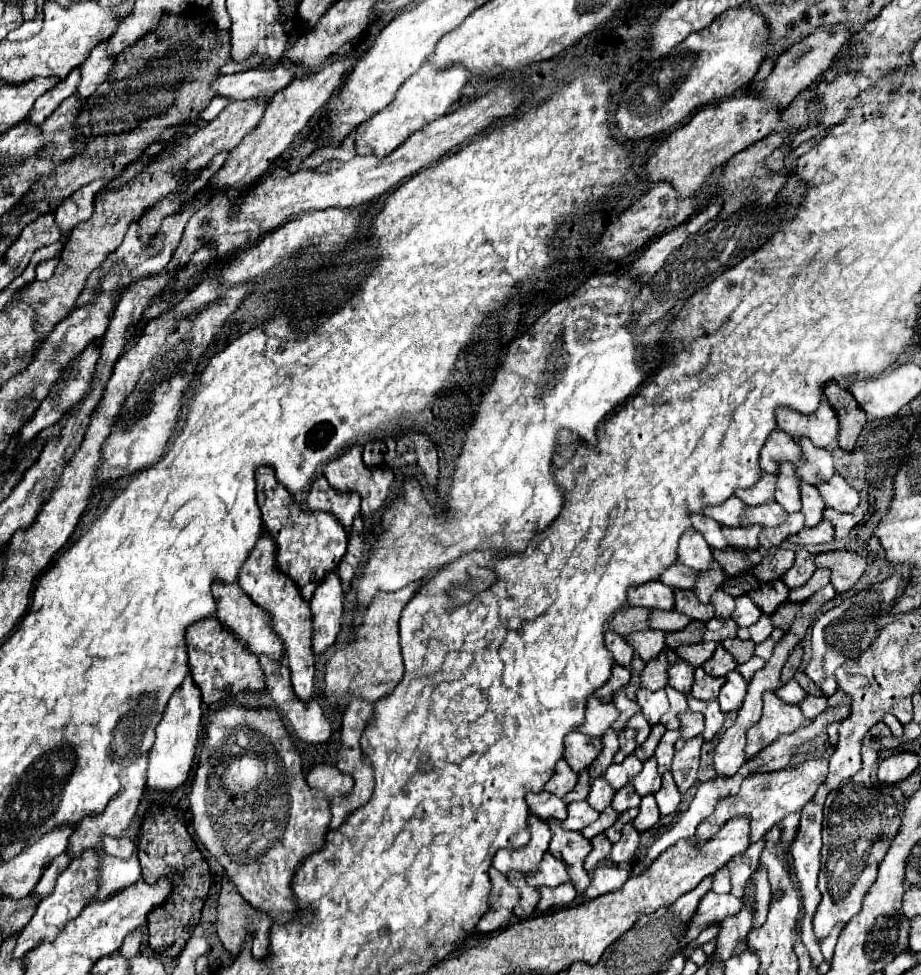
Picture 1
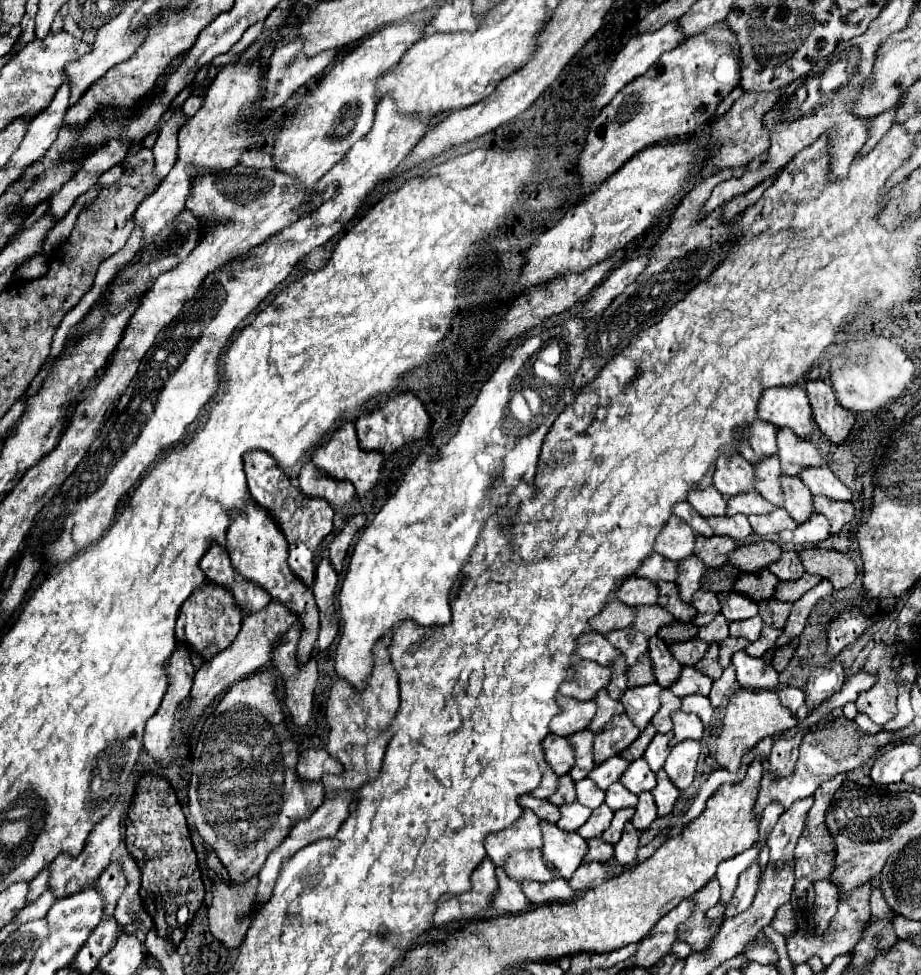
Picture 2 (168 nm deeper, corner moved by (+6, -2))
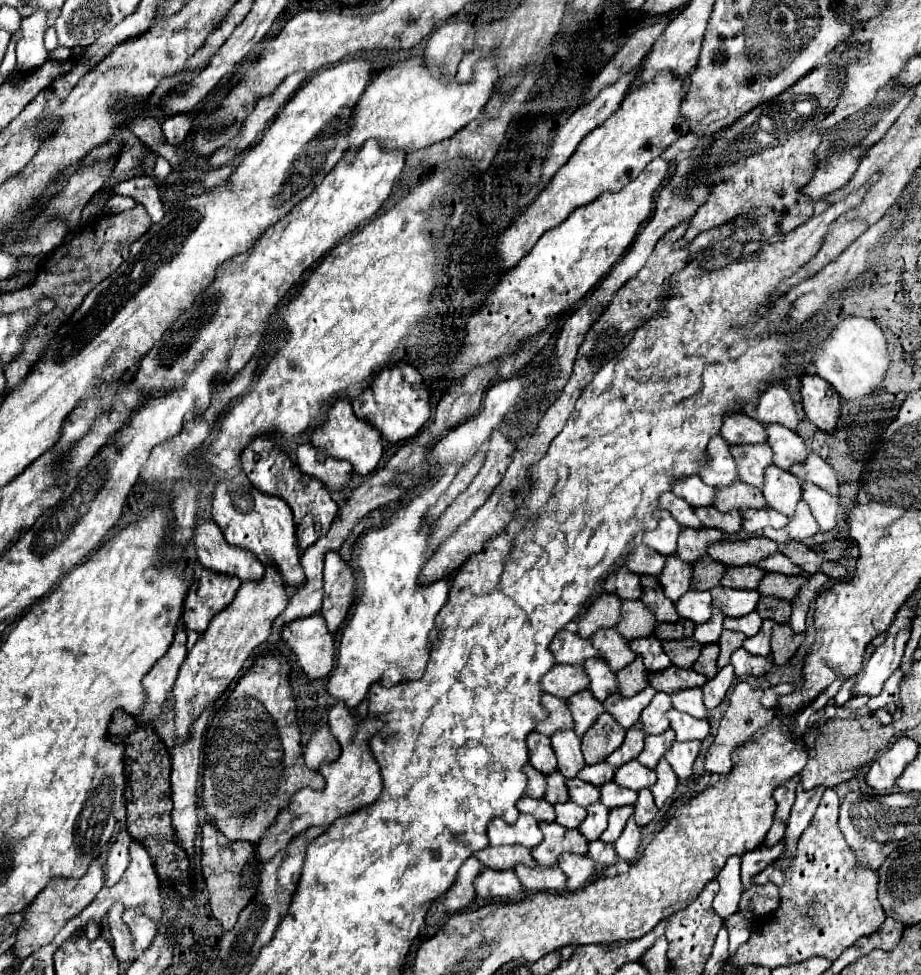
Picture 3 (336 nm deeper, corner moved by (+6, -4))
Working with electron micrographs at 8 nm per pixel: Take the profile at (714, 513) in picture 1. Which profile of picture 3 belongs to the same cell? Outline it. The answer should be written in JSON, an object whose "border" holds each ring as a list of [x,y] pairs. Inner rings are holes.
{"border":[[[695,475],[695,477],[683,477],[683,481],[675,481],[675,485],[673,485],[671,491],[677,497],[685,499],[693,507],[707,507],[707,505],[711,505],[713,495],[715,495],[715,489],[709,487],[709,485],[705,485],[699,475]]]}

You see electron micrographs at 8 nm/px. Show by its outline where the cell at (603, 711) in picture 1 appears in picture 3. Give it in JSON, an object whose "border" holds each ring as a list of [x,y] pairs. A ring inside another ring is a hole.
{"border":[[[541,695],[541,705],[549,711],[549,717],[545,721],[539,721],[535,725],[537,733],[543,733],[547,737],[551,737],[557,731],[563,729],[573,729],[573,717],[567,709],[567,703],[559,697],[551,697],[551,695]]]}

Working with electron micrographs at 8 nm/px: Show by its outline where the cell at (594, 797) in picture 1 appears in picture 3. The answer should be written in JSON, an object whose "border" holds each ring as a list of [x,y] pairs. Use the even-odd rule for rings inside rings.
{"border":[[[567,779],[565,781],[567,789],[569,789],[569,797],[571,801],[575,801],[577,805],[583,805],[583,807],[589,807],[591,803],[599,801],[599,789],[595,785],[589,785],[581,779]]]}

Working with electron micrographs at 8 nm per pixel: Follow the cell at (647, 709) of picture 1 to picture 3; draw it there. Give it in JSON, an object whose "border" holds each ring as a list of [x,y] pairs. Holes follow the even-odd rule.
{"border":[[[647,687],[633,697],[621,697],[619,693],[611,693],[611,697],[603,701],[603,707],[611,717],[615,717],[615,721],[619,721],[619,725],[623,725],[623,729],[629,729],[639,721],[641,711],[649,705],[655,693],[657,691],[653,687]]]}

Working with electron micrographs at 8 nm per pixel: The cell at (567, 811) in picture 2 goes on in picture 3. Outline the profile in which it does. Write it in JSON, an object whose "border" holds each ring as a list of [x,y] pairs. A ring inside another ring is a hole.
{"border":[[[573,801],[567,803],[557,803],[555,805],[555,813],[557,813],[557,823],[565,825],[567,829],[577,829],[579,823],[587,817],[587,809],[581,805],[575,805]]]}

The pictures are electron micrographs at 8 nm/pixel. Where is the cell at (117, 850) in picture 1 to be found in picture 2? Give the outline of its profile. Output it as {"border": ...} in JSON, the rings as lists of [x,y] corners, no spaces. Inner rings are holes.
{"border":[[[113,861],[97,879],[97,887],[103,895],[103,903],[105,903],[105,913],[103,919],[111,919],[113,917],[113,909],[117,899],[121,897],[123,889],[125,889],[125,875],[123,875],[123,867],[119,861]]]}

